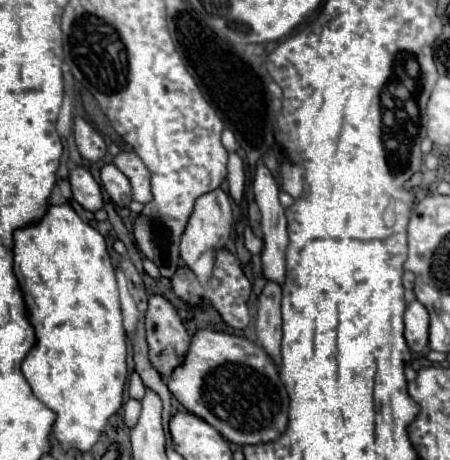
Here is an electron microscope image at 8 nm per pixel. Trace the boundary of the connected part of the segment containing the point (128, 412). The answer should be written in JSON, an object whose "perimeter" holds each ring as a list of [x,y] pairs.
{"perimeter":[[[129,400],[125,404],[125,424],[129,428],[133,428],[137,424],[137,418],[139,418],[139,412],[141,412],[141,402],[139,400]]]}

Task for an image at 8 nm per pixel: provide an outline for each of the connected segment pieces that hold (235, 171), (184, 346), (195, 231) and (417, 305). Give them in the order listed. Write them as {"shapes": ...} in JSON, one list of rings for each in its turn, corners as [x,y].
{"shapes":[[[[231,152],[229,154],[229,174],[227,174],[227,182],[229,182],[229,196],[239,204],[243,198],[243,188],[245,188],[245,172],[243,172],[243,162],[241,158]]],[[[161,294],[149,296],[145,330],[151,364],[159,370],[159,374],[169,376],[171,370],[183,362],[189,350],[189,334],[175,306],[165,296]]],[[[217,188],[211,194],[205,194],[203,198],[197,198],[195,210],[193,210],[193,214],[189,218],[189,224],[187,224],[187,230],[181,238],[181,260],[185,262],[185,266],[189,270],[193,270],[193,274],[201,282],[201,286],[209,284],[211,274],[213,274],[213,266],[215,266],[215,256],[227,244],[227,240],[232,233],[232,226],[231,200],[229,200],[227,192]]],[[[419,300],[407,304],[405,310],[405,340],[413,352],[425,352],[429,340],[429,314]]]]}

